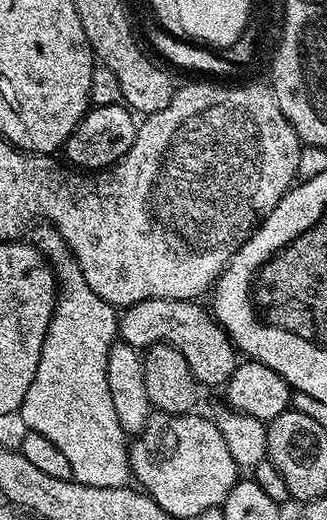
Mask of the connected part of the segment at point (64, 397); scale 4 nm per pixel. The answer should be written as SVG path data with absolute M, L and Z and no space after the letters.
M37 222L31 228L30 239L48 260L56 276L58 294L48 332L42 341L42 353L38 357L34 381L30 381L30 389L26 389L18 419L25 423L28 431L42 433L42 437L54 441L54 445L62 449L62 454L72 466L72 479L75 482L90 485L94 489L127 487L132 479L132 467L128 464L130 443L122 425L118 425L118 413L114 413L114 401L110 401L110 384L106 382L106 361L112 344L118 339L117 308L102 301L102 297L98 297L98 293L86 285L80 262L73 257L72 250L51 223Z

